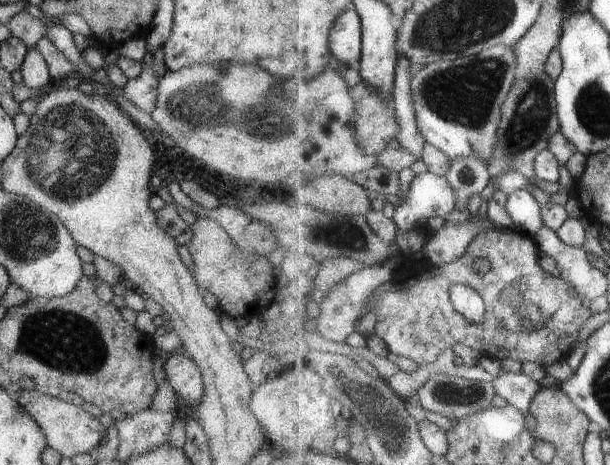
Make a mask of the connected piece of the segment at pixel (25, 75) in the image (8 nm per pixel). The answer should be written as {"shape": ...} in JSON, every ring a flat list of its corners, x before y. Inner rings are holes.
{"shape":[[34,46,27,48,19,71,23,79,22,85,32,89,35,94,53,85,46,62]]}

